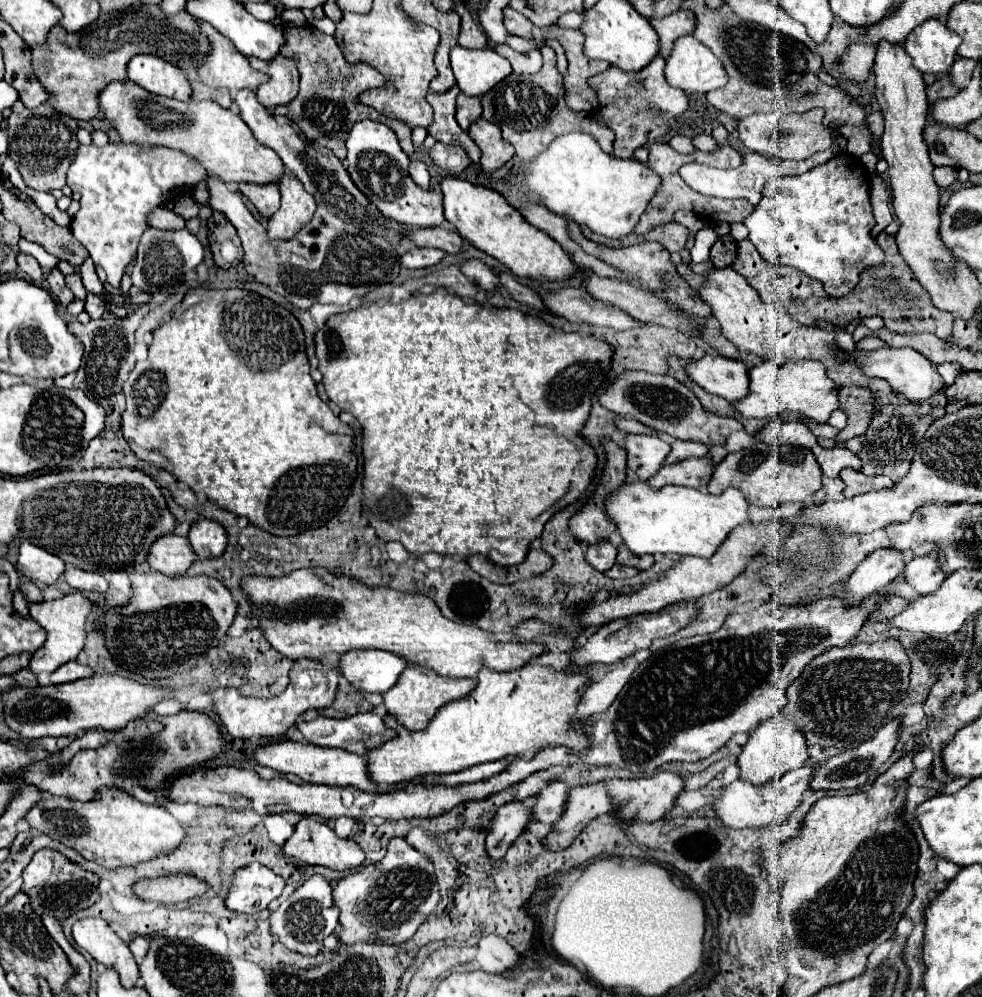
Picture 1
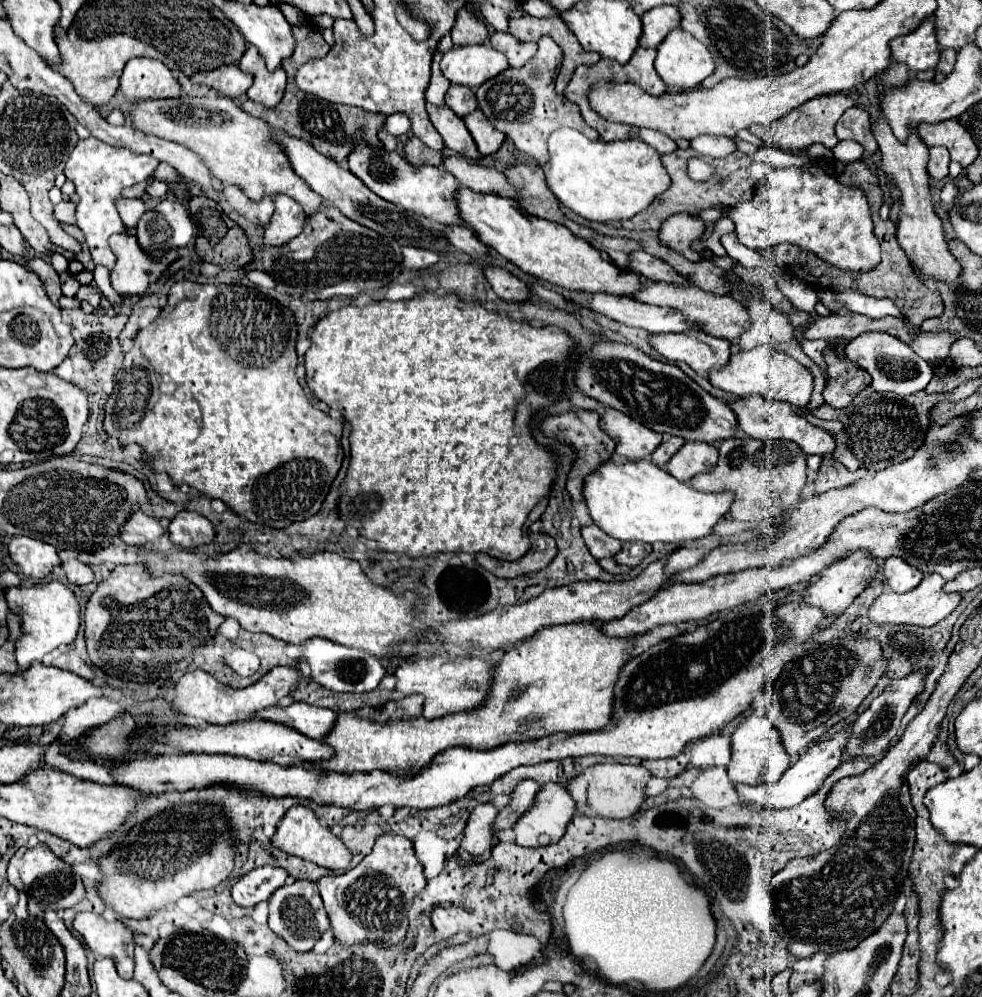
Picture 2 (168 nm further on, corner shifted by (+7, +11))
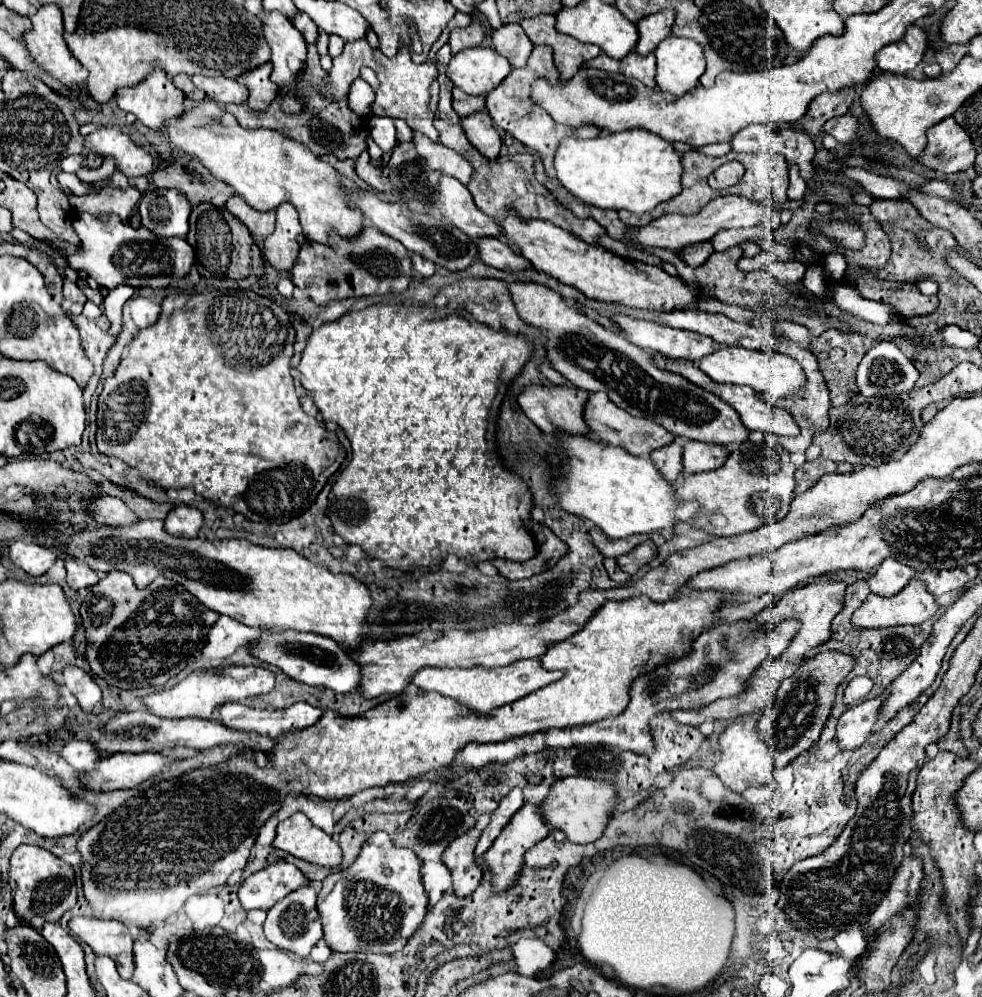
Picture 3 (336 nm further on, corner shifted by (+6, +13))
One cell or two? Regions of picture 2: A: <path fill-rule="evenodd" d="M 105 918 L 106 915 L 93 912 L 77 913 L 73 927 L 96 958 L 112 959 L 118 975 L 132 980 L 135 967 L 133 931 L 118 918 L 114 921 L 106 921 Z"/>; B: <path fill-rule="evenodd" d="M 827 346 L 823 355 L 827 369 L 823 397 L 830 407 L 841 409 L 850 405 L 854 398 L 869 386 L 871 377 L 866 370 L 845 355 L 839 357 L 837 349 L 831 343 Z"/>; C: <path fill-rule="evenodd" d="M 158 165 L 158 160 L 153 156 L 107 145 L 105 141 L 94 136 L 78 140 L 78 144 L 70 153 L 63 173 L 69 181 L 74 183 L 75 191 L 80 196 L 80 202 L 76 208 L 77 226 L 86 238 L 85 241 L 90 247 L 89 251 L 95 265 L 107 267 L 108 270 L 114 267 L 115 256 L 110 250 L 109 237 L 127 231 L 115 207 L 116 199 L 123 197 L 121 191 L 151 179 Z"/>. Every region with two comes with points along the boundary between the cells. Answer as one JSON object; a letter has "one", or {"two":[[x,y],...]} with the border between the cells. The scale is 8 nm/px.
{"A":"one","B":"one","C":"one"}

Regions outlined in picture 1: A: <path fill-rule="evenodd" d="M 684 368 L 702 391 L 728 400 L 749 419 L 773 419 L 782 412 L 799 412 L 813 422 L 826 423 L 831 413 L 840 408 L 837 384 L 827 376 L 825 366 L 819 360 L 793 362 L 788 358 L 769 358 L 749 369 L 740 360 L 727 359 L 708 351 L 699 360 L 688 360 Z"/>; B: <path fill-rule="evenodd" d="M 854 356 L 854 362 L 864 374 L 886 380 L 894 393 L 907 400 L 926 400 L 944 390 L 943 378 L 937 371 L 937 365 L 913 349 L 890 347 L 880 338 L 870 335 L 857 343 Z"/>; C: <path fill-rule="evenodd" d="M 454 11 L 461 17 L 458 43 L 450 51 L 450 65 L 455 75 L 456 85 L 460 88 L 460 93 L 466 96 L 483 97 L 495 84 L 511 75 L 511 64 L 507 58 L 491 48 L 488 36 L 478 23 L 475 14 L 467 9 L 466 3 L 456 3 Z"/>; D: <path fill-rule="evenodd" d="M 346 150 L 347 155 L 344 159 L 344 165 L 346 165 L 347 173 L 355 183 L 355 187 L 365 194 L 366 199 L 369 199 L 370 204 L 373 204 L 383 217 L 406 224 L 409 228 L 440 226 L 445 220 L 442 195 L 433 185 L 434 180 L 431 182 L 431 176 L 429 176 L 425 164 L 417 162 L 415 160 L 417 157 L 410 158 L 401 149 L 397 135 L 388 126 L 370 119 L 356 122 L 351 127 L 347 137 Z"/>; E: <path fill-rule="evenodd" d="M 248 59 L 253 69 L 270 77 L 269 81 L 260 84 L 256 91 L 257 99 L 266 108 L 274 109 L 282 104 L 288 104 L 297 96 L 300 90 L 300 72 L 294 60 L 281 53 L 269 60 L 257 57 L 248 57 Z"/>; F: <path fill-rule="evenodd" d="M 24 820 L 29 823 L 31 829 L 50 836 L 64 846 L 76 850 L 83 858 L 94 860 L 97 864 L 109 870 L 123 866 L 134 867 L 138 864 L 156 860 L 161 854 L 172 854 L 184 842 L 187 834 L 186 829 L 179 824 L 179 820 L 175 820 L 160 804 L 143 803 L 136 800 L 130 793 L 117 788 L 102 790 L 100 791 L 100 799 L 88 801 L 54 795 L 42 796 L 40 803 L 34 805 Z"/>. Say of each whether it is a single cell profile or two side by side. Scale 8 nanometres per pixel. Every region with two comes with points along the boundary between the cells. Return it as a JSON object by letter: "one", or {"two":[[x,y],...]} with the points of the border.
{"A":{"two":[[750,369],[748,371],[748,393],[742,399],[733,403]]},"B":{"two":[[888,345],[869,351],[856,349]]},"C":{"two":[[458,44],[469,48],[482,48],[489,45]]},"D":{"two":[[411,158],[407,166],[410,177],[423,189],[428,189],[433,185]]},"E":"one","F":"one"}

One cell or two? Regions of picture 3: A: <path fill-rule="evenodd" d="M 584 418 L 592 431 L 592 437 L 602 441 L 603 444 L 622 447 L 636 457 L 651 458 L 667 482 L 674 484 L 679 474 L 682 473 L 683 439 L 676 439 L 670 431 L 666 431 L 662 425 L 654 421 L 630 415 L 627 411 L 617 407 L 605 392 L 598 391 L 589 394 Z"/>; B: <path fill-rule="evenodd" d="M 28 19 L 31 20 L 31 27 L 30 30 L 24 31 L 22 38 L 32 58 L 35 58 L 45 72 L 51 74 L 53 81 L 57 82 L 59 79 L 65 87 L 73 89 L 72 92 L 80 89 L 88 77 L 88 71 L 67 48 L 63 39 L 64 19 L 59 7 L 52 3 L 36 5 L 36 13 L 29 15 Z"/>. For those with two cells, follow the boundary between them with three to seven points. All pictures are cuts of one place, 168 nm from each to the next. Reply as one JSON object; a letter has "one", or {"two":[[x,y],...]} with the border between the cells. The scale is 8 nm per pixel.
{"A":{"two":[[676,439],[659,448],[655,448],[648,455],[649,457]]},"B":"one"}

